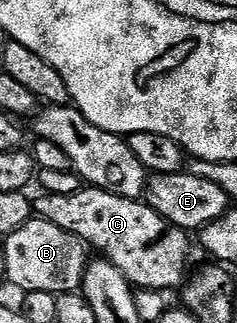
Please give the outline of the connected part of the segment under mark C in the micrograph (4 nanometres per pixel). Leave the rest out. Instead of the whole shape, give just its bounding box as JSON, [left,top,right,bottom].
[36,186,191,290]

